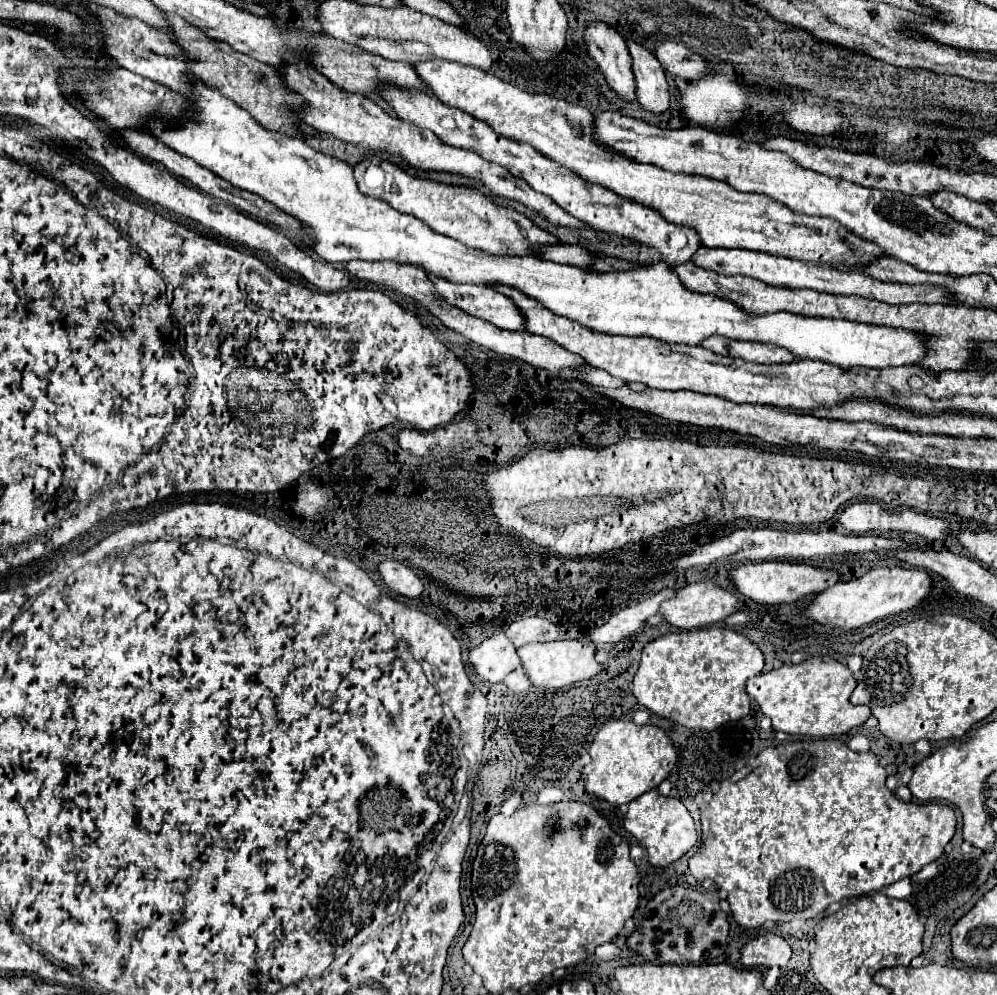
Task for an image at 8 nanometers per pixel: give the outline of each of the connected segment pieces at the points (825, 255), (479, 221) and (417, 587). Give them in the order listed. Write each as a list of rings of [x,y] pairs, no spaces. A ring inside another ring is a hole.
[[[428,60],[414,68],[428,84],[430,92],[444,104],[466,110],[506,138],[534,146],[540,154],[570,168],[586,182],[610,188],[618,196],[662,214],[672,224],[696,230],[704,246],[746,248],[832,266],[862,266],[882,254],[878,246],[858,238],[836,220],[794,214],[790,208],[764,194],[742,194],[732,186],[726,186],[726,182],[714,182],[694,174],[670,174],[656,166],[630,162],[630,158],[622,158],[622,154],[614,154],[612,150],[602,150],[602,146],[594,142],[594,130],[590,130],[594,114],[584,106],[570,104],[550,94],[526,92],[484,70],[448,60]]]
[[[378,158],[362,160],[354,168],[354,176],[362,194],[382,198],[394,210],[410,214],[420,222],[426,222],[426,226],[430,226],[432,230],[438,230],[438,234],[446,234],[474,250],[482,250],[494,256],[536,256],[538,248],[559,244],[555,236],[540,229],[530,218],[512,208],[496,206],[480,190],[418,180],[402,172],[392,162],[380,162]],[[370,182],[378,184],[370,186]]]
[[[386,560],[386,562],[382,562],[382,566],[378,566],[378,570],[380,570],[384,582],[388,584],[388,588],[396,594],[402,594],[406,598],[418,598],[424,590],[420,578],[400,562]]]

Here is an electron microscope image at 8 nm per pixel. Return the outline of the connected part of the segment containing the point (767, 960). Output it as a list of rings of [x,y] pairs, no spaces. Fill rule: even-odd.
[[[762,934],[746,942],[740,954],[742,954],[740,962],[746,968],[758,968],[758,966],[770,968],[770,966],[784,966],[792,956],[792,948],[782,936]]]

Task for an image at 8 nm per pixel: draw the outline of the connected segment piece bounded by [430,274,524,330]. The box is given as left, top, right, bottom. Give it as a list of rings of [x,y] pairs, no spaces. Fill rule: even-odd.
[[[430,274],[430,280],[434,282],[438,294],[452,306],[462,308],[464,312],[482,318],[498,328],[504,330],[524,330],[524,318],[522,312],[518,312],[518,306],[510,302],[504,294],[496,292],[488,286],[458,286],[450,284],[438,276]]]

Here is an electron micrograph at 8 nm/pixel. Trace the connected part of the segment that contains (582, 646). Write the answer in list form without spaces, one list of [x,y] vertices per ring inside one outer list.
[[[556,640],[546,644],[530,644],[518,648],[522,666],[534,686],[564,688],[582,680],[590,680],[602,672],[602,664],[596,660],[596,646],[584,640]]]

